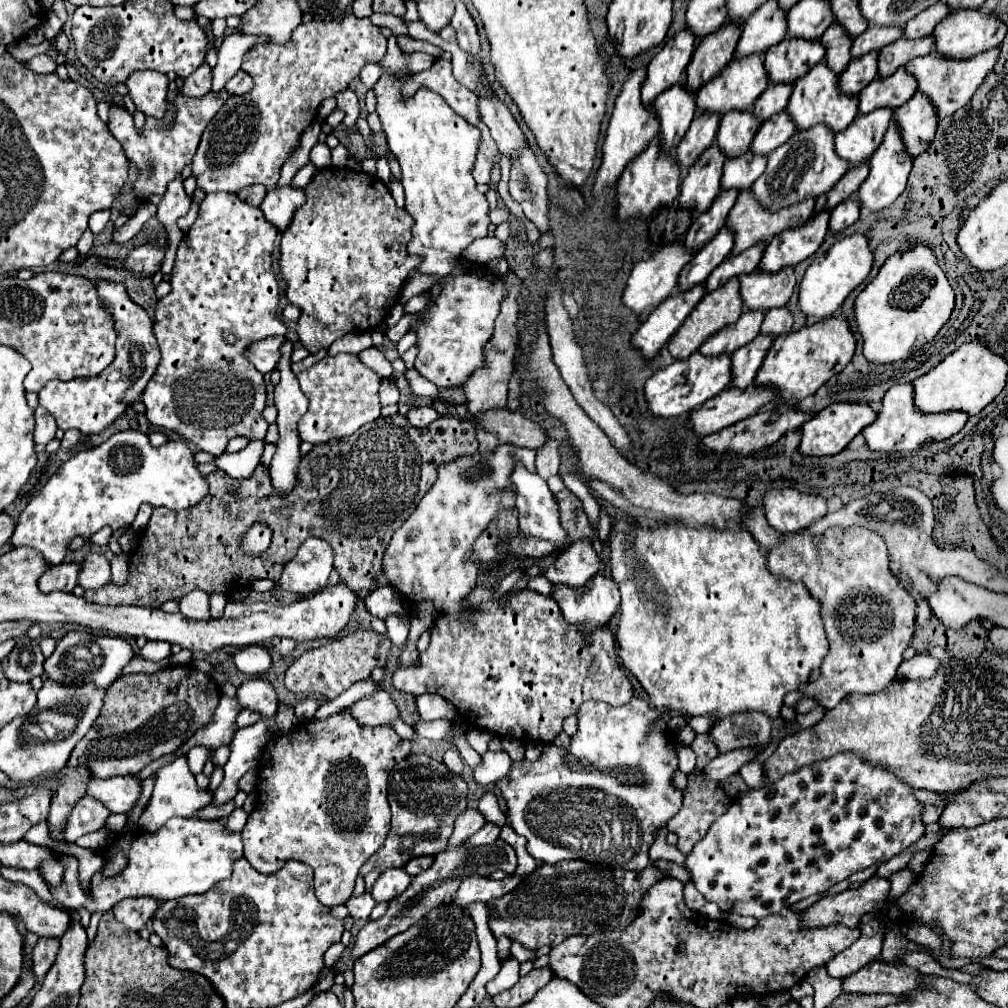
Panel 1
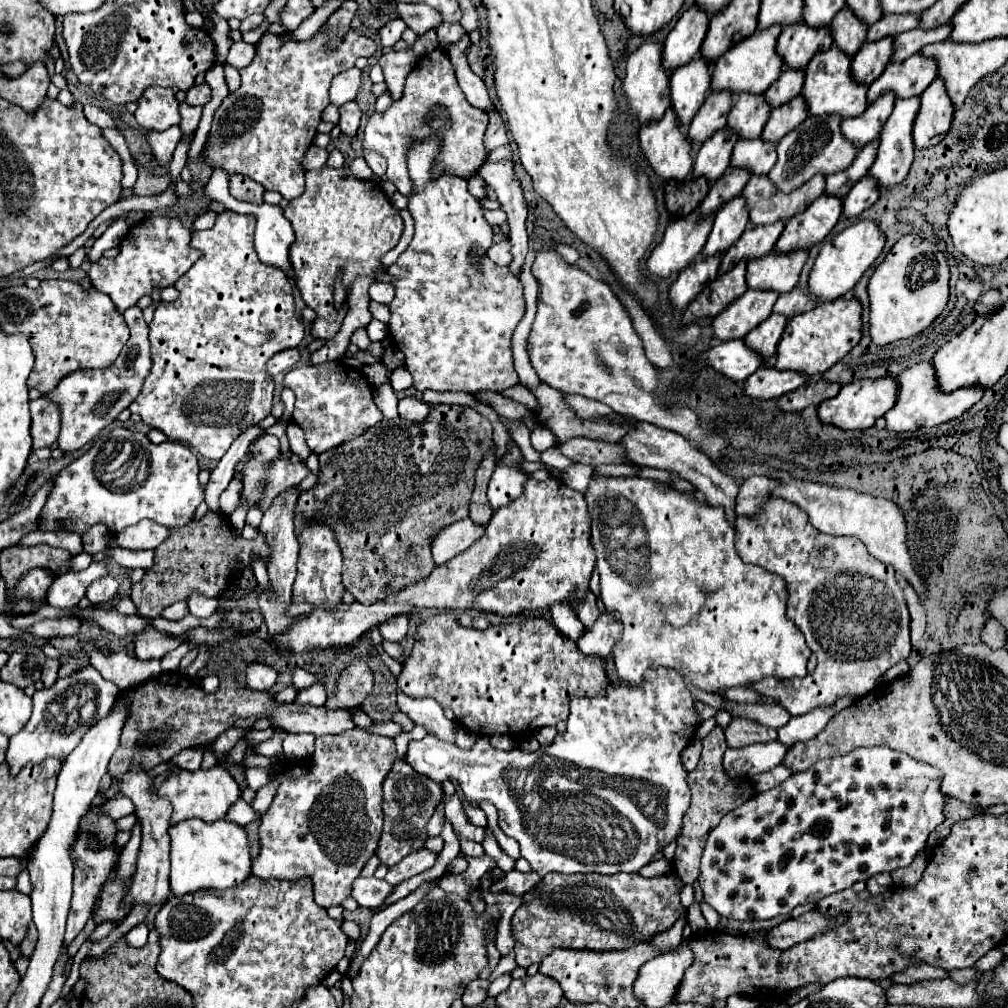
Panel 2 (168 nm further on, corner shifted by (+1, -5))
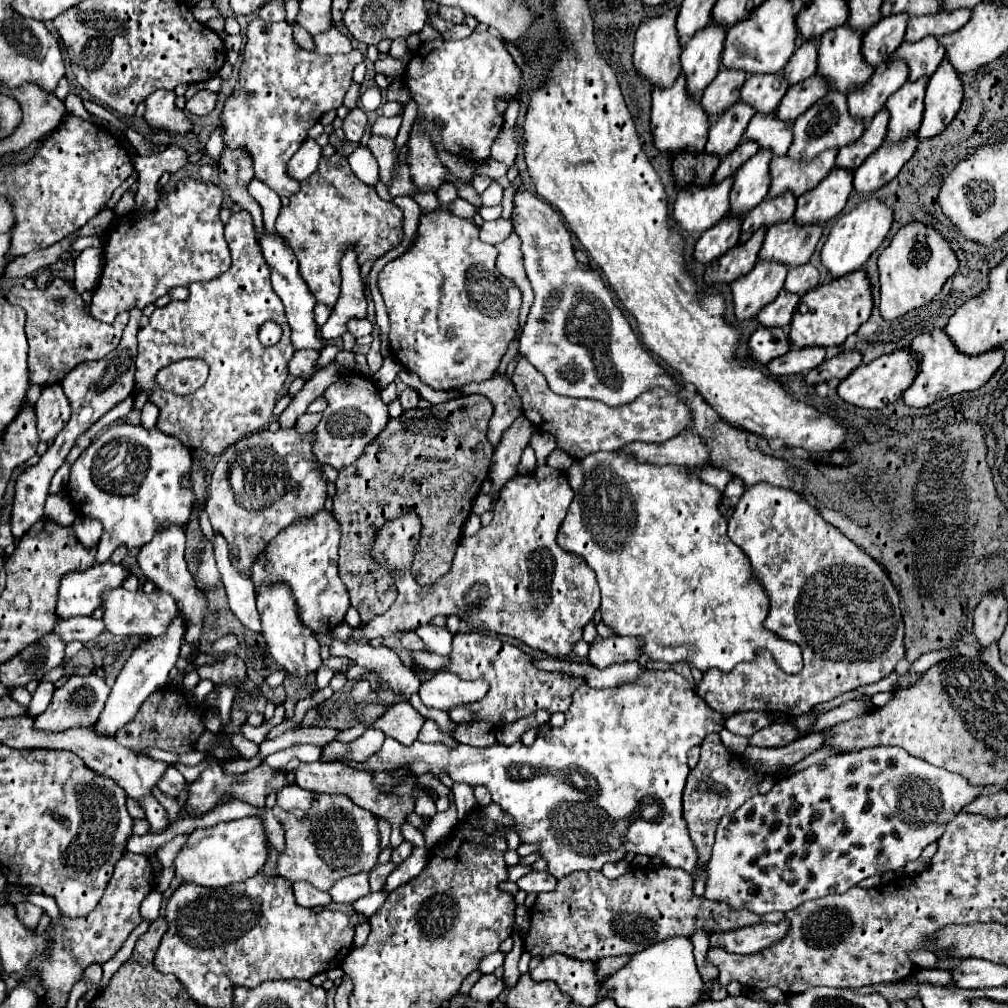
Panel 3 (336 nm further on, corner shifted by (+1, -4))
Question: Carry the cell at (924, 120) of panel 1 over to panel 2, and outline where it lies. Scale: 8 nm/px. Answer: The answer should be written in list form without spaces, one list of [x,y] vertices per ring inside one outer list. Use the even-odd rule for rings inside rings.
[[[935,78],[919,98],[921,106],[913,124],[913,142],[917,150],[939,144],[945,138],[955,112],[939,78]]]

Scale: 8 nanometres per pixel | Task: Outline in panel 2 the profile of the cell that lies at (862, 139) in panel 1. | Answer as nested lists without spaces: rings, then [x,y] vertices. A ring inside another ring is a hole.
[[[883,94],[883,98],[879,98],[879,102],[875,102],[875,106],[867,106],[867,110],[859,118],[843,120],[841,122],[843,138],[849,140],[851,144],[855,144],[857,150],[861,150],[865,144],[877,140],[883,124],[887,122],[887,118],[893,112],[893,102],[895,102],[893,94]]]

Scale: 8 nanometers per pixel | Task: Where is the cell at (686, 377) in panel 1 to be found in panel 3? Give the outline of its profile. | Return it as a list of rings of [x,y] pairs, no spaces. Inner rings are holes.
[[[759,327],[749,339],[751,359],[759,363],[769,363],[775,357],[785,355],[791,349],[791,341],[785,329],[779,327]]]

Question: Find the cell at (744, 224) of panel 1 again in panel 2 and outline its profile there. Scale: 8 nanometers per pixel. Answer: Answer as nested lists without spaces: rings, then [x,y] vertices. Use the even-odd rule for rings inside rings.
[[[817,174],[817,178],[811,178],[811,182],[807,182],[807,186],[791,194],[779,194],[779,190],[771,186],[769,178],[749,178],[741,194],[749,210],[749,226],[755,228],[759,224],[791,220],[823,194],[823,186],[825,178],[819,178]]]

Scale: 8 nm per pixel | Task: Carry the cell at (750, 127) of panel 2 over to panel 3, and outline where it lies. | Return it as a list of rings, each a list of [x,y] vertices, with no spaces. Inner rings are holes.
[[[755,73],[745,81],[741,89],[741,101],[755,107],[757,113],[771,113],[777,109],[787,89],[789,83],[785,81],[783,73]]]

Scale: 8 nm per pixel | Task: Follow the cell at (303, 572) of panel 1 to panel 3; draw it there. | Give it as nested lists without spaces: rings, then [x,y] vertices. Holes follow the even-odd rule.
[[[323,509],[309,523],[297,521],[279,533],[273,541],[269,541],[265,551],[265,565],[261,559],[251,567],[251,581],[255,585],[255,593],[263,585],[285,583],[297,603],[297,615],[303,625],[313,629],[315,633],[331,631],[339,623],[343,623],[345,613],[349,609],[349,593],[343,581],[337,575],[337,549],[339,549],[339,523],[335,523],[333,515]]]

